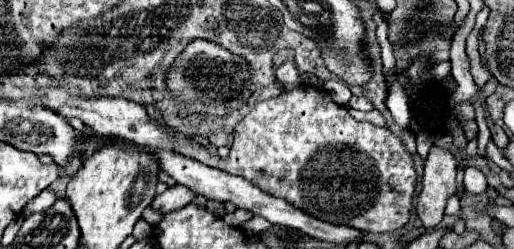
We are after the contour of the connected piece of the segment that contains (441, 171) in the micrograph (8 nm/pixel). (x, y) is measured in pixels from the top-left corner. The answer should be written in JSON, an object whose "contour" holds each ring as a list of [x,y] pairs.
{"contour":[[[433,145],[425,161],[423,187],[421,193],[417,195],[417,207],[415,207],[415,213],[425,229],[433,229],[441,223],[447,197],[457,193],[455,173],[457,173],[457,161],[451,155],[451,151]]]}

